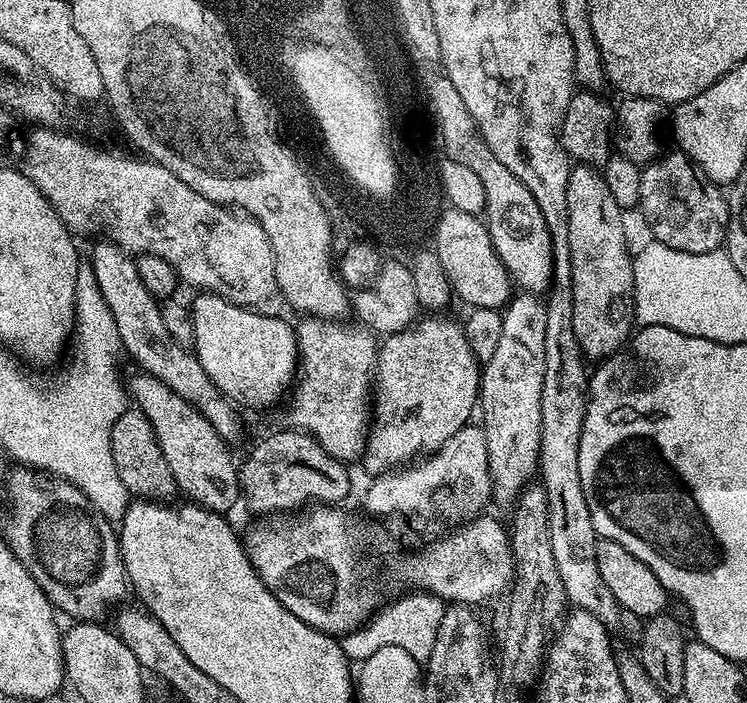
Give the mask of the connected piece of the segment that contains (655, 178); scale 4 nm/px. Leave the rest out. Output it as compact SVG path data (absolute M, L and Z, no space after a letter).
M673 150L669 156L661 155L652 163L643 165L640 177L642 194L638 208L639 211L644 211L644 216L648 219L648 228L652 231L651 239L655 243L690 254L715 252L725 243L728 235L728 201L725 193L721 185L715 184L709 176L704 175L683 152Z

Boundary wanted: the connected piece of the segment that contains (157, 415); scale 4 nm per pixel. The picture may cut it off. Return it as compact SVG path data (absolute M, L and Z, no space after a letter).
M136 374L136 377L126 384L131 403L140 409L146 418L150 418L150 426L154 426L154 434L158 438L158 446L162 446L162 454L166 454L166 463L170 465L170 474L174 474L174 482L181 493L185 492L191 503L200 507L219 512L221 514L231 513L231 508L241 503L242 493L240 491L240 473L237 461L232 461L233 449L221 438L218 430L206 422L206 418L186 398L178 398L166 382L158 382L158 378L147 374Z

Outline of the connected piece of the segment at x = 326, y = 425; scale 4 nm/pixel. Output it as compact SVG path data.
M310 316L304 319L301 319L301 324L299 325L298 323L295 325L294 331L296 334L296 350L298 353L298 371L294 377L294 383L290 389L290 395L287 397L288 400L288 420L293 429L298 432L304 432L308 436L314 437L315 440L319 442L319 444L322 446L322 450L326 450L326 454L330 454L331 456L334 457L335 460L341 461L341 462L349 462L348 460L356 460L359 461L361 457L364 455L364 446L368 438L368 434L370 431L370 393L373 391L374 388L374 373L376 371L376 354L378 351L378 340L375 335L369 329L361 326L359 323L356 322L351 322L352 324L344 324L348 322L341 322L339 319L335 320L323 320L322 318L318 318L317 316Z

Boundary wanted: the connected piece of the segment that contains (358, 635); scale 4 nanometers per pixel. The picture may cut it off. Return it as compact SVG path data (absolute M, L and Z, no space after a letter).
M412 590L409 593L409 596L398 597L393 604L385 603L372 619L360 628L344 633L340 640L340 649L349 661L363 662L370 658L370 654L374 654L374 650L382 650L382 646L398 646L415 660L428 661L430 650L434 650L434 638L438 638L438 622L442 622L446 604L430 592Z

